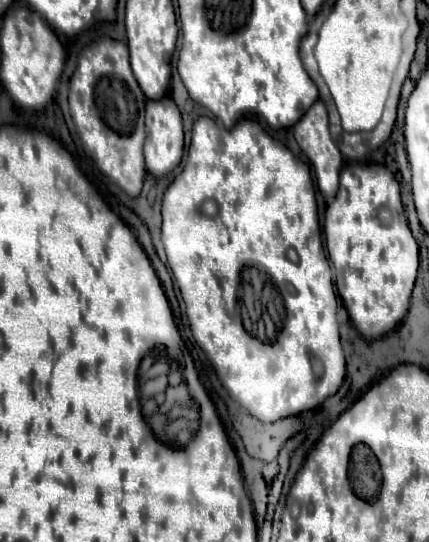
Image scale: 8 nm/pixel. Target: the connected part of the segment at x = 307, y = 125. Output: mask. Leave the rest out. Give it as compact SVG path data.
M316 101L296 123L294 137L314 169L318 189L324 197L334 197L338 189L338 173L342 155L328 131L328 111L324 101Z

